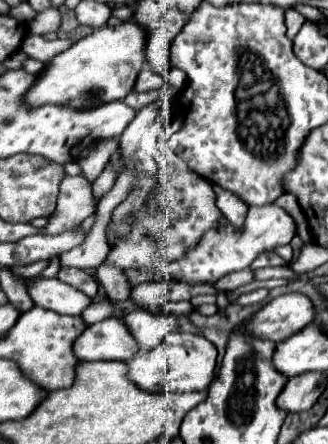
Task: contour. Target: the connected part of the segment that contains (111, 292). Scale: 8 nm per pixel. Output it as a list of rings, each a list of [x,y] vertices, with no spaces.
[[[100,264],[98,270],[96,270],[96,276],[100,280],[100,284],[104,286],[106,290],[106,296],[114,302],[122,302],[122,300],[128,300],[130,298],[130,282],[124,274],[124,270],[118,270],[114,264]]]

